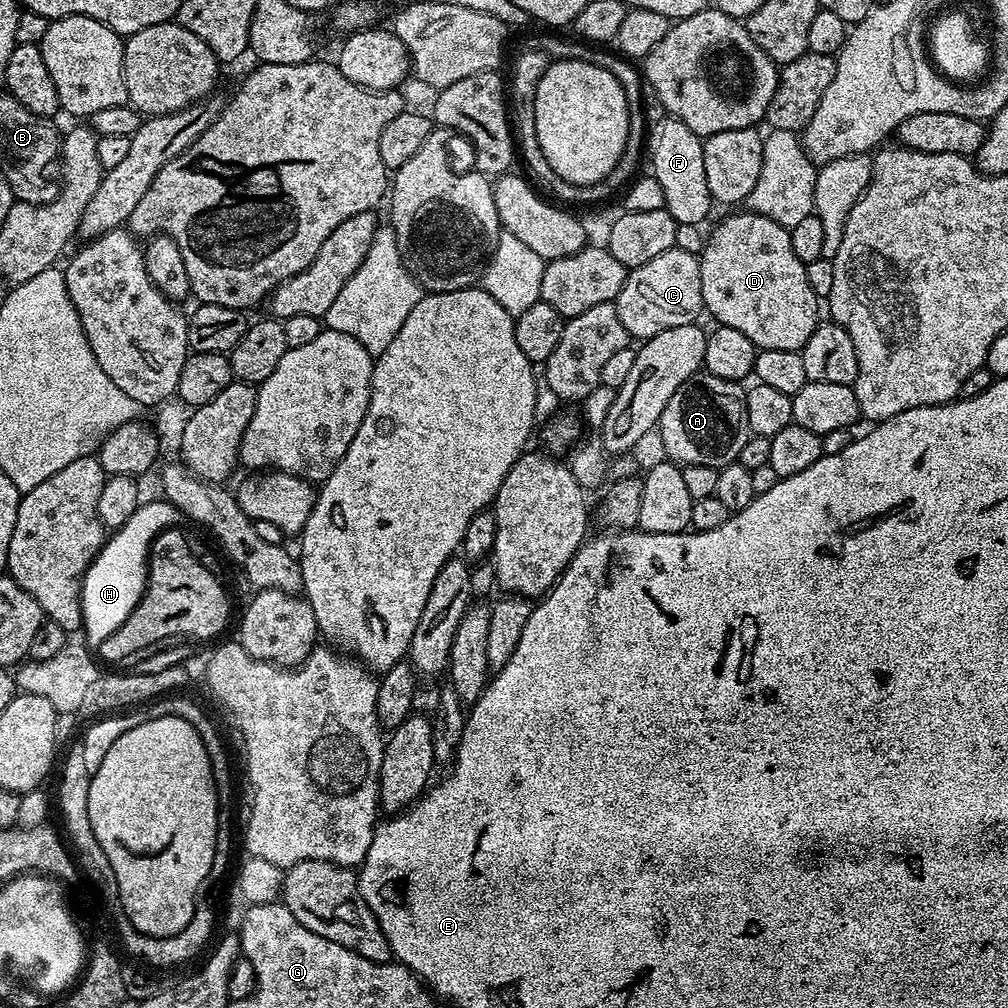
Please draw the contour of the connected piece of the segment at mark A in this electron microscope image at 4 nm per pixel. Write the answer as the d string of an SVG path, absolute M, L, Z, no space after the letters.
M706 370L695 372L678 390L674 390L674 398L666 402L666 410L662 410L658 433L660 440L664 443L667 459L681 465L687 466L710 466L711 468L722 469L727 464L735 464L742 454L742 446L746 446L748 437L748 419L746 418L746 391L743 383L718 378Z

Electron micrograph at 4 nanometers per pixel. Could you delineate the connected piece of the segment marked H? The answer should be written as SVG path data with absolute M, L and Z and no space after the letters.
M157 498L149 502L141 503L140 508L130 517L126 526L115 529L105 539L103 548L92 561L88 571L84 574L84 623L82 636L99 646L126 622L126 618L138 606L140 599L144 597L146 577L148 575L148 551L152 549L152 543L156 536L168 528L175 528L182 520L182 513L163 498Z

